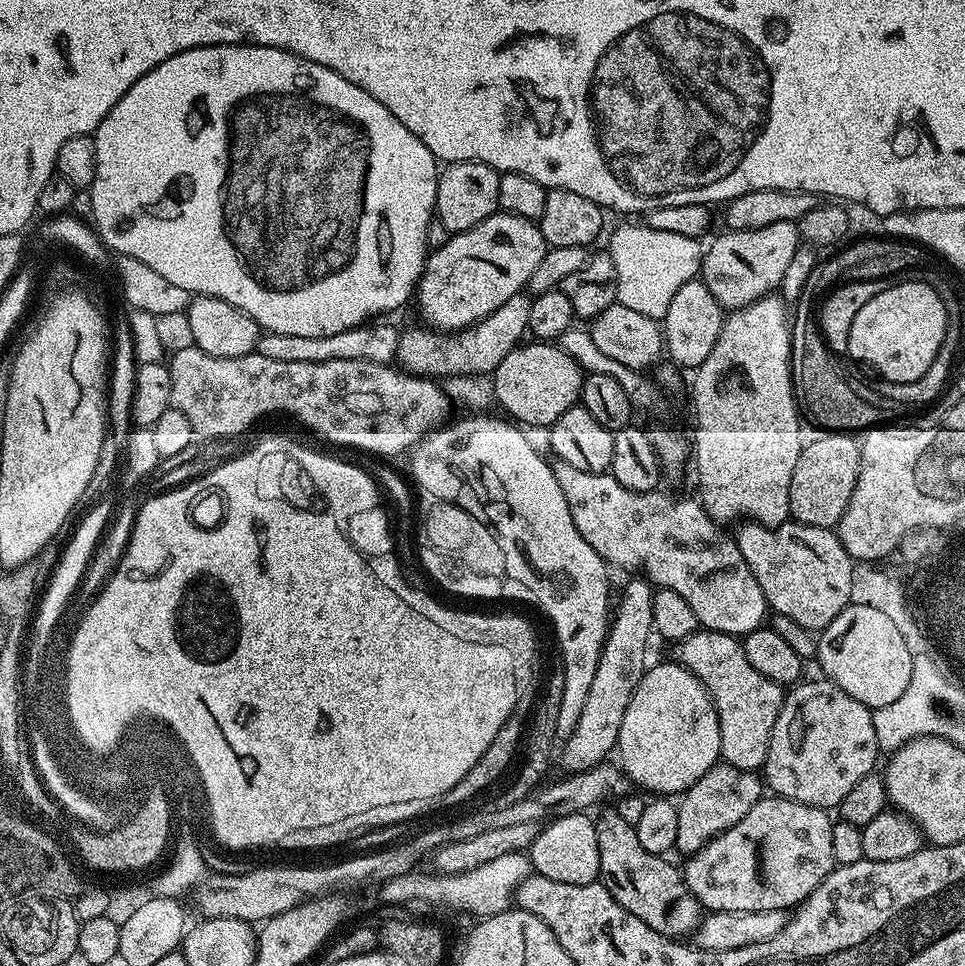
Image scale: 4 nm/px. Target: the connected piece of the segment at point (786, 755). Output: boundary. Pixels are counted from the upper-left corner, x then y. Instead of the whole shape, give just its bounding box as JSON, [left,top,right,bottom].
[762,679,881,810]

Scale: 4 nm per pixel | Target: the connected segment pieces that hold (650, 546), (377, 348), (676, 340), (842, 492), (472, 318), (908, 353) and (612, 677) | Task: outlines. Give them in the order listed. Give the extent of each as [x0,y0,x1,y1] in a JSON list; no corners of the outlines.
[[551,459,770,638],[256,322,400,365],[662,278,725,370],[789,432,860,529],[414,210,548,332],[848,282,947,383],[563,576,654,774]]

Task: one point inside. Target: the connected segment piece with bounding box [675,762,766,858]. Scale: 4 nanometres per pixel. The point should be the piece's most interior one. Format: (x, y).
(723, 796)

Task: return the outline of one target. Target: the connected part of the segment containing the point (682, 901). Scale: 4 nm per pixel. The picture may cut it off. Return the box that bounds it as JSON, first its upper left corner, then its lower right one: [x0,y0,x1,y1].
[595,810,702,938]

